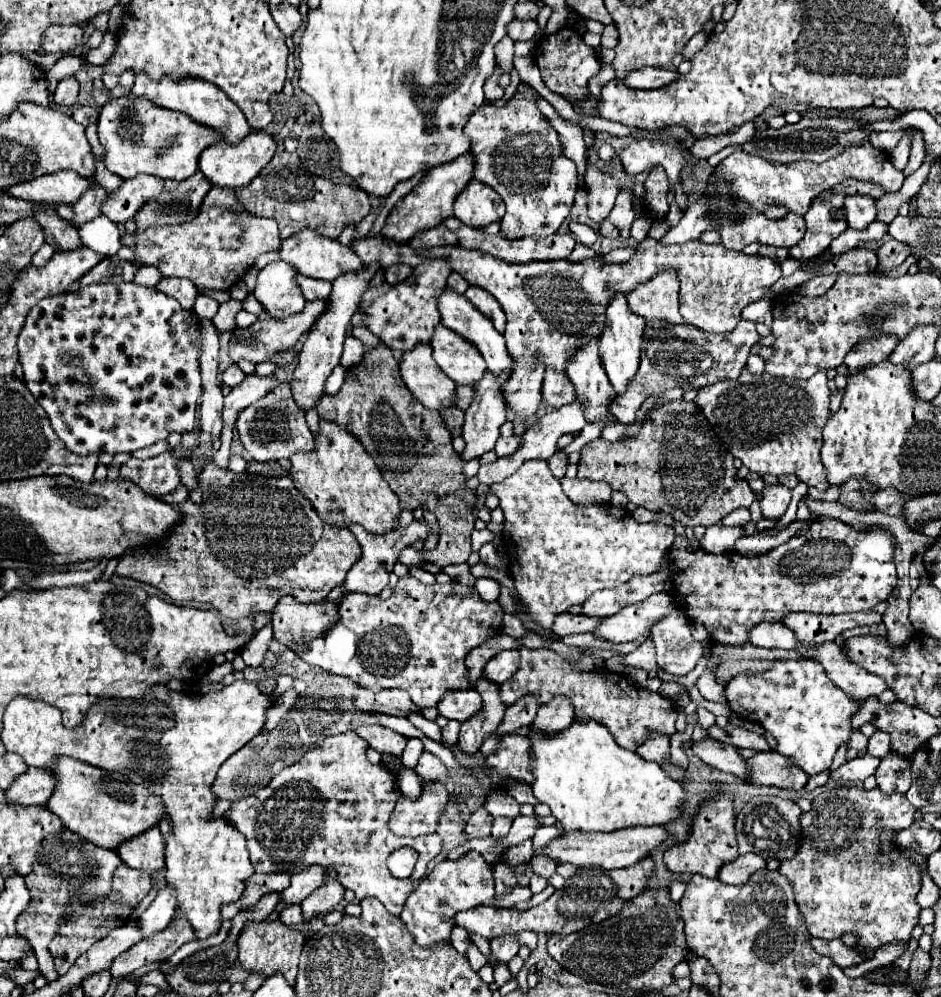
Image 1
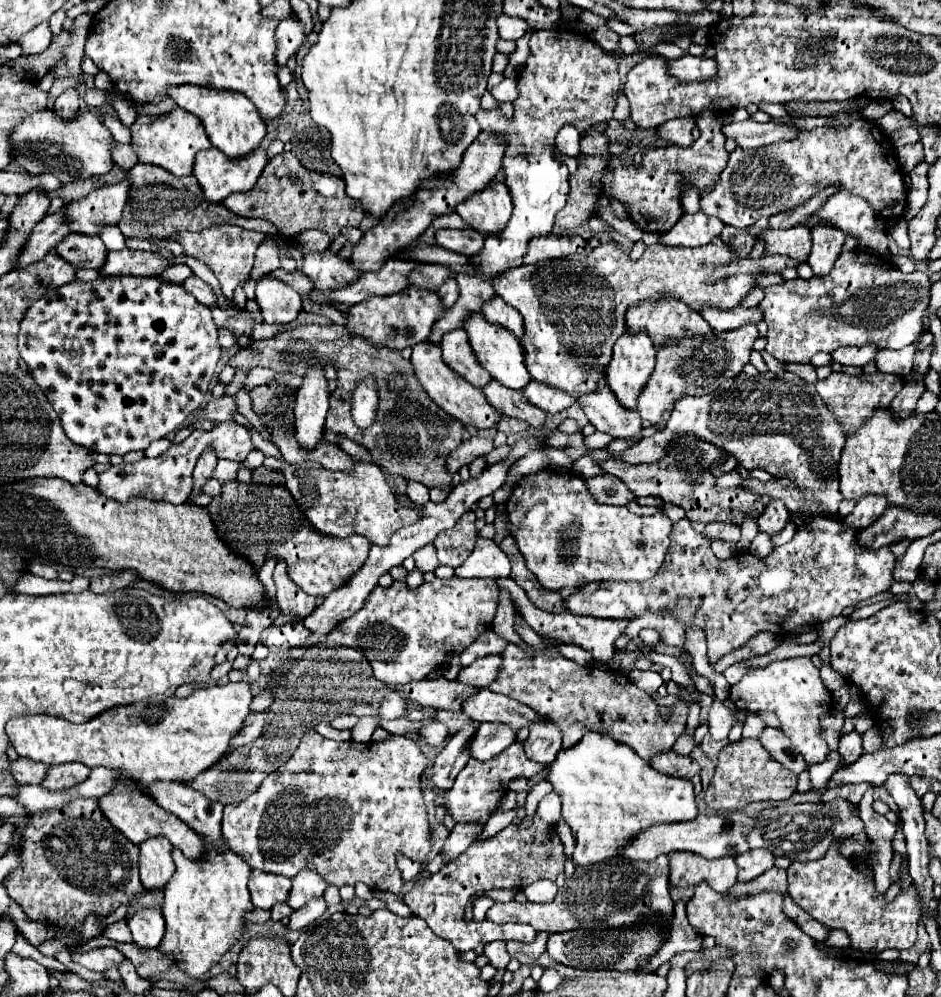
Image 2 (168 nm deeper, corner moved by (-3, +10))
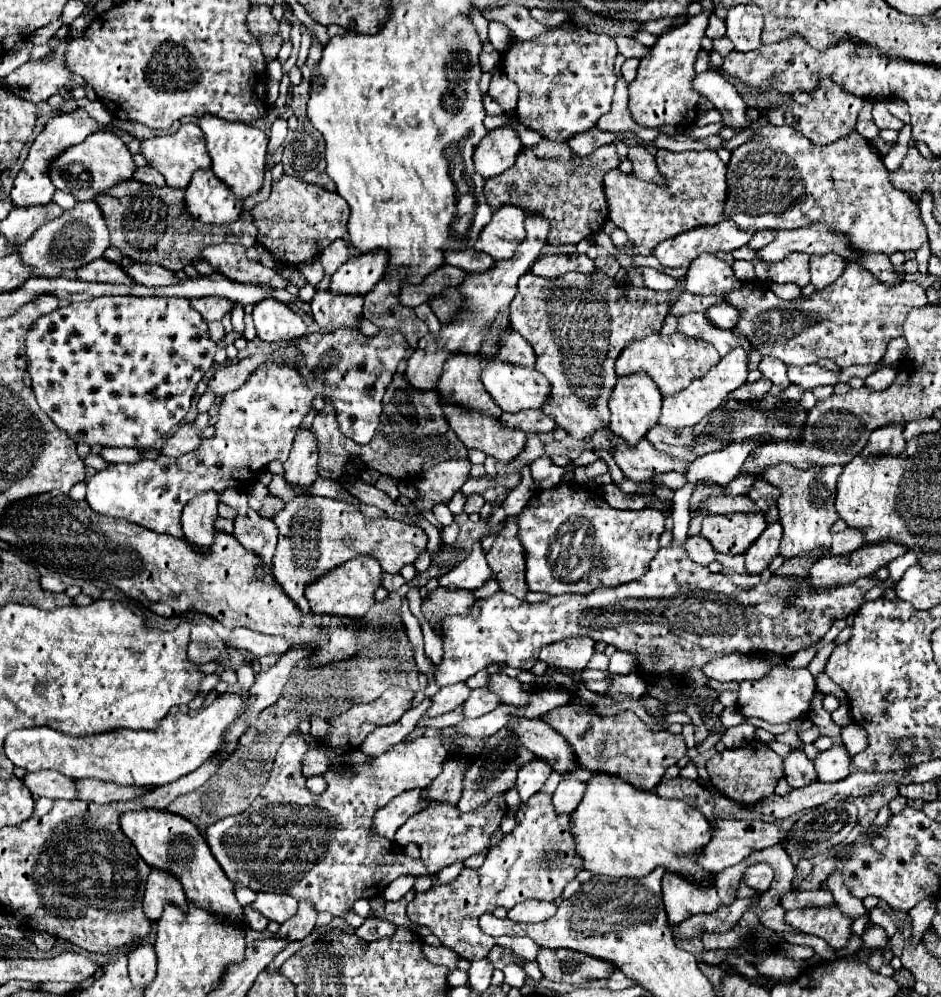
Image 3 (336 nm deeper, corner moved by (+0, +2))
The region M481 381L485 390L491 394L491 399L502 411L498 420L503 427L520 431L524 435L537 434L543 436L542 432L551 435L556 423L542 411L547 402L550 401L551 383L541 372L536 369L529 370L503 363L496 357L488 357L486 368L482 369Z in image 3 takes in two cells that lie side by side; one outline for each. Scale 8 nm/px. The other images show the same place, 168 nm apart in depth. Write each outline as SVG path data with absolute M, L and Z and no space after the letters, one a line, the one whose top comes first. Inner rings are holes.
M496 357L487 358L486 368L482 369L481 381L502 413L538 411L546 407L550 401L551 383L541 372L503 363Z
M542 409L538 411L521 411L517 413L501 413L499 422L503 427L527 434L537 434L543 436L542 432L551 435L556 427L552 418L546 416Z

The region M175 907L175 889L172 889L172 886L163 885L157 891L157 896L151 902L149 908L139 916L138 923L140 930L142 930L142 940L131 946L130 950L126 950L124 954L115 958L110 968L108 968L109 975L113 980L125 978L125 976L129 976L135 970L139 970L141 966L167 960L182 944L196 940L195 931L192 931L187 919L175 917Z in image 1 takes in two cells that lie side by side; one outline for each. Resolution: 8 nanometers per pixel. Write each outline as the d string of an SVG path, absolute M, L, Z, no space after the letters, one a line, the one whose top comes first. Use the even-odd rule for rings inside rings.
M163 885L157 891L157 896L143 914L139 916L139 928L142 939L149 939L152 935L165 930L175 917L176 892L172 886Z
M173 917L165 930L159 931L149 939L142 939L131 946L130 950L115 958L108 968L109 975L113 980L125 978L141 966L167 960L182 944L192 940L196 940L195 931L192 931L187 919Z

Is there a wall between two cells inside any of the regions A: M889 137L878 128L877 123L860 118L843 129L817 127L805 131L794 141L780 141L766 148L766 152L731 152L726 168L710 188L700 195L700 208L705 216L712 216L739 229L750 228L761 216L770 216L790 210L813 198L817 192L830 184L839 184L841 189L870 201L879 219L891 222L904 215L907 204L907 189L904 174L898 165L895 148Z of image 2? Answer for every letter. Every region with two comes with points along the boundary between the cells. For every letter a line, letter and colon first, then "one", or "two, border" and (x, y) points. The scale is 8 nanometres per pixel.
A: one

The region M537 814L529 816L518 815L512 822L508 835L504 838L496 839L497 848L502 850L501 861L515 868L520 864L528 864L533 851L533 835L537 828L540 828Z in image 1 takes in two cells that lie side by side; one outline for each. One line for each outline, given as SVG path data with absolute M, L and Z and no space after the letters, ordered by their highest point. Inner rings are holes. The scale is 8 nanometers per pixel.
M531 814L529 816L518 815L512 822L512 826L508 835L504 838L496 839L497 848L500 850L514 848L519 843L533 838L537 828L540 828L541 822L539 822L537 814Z
M532 838L520 842L518 846L510 849L502 850L501 861L507 863L511 867L515 868L520 864L528 864L531 861L532 856L536 853L533 851Z

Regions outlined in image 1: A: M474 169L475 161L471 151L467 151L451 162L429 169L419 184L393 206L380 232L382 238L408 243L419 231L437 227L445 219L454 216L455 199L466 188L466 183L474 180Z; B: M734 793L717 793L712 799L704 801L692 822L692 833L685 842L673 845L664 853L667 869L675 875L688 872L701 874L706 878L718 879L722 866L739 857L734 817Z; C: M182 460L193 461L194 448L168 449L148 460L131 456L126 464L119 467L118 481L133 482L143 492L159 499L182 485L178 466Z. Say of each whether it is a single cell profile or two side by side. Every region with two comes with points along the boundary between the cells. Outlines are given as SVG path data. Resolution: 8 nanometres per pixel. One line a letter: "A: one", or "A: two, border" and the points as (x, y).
A: one
B: one
C: one

